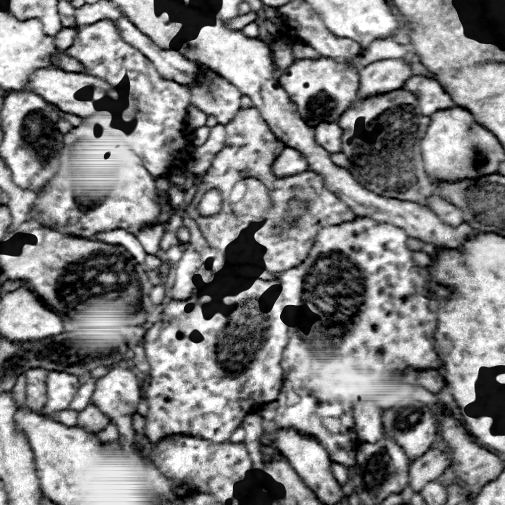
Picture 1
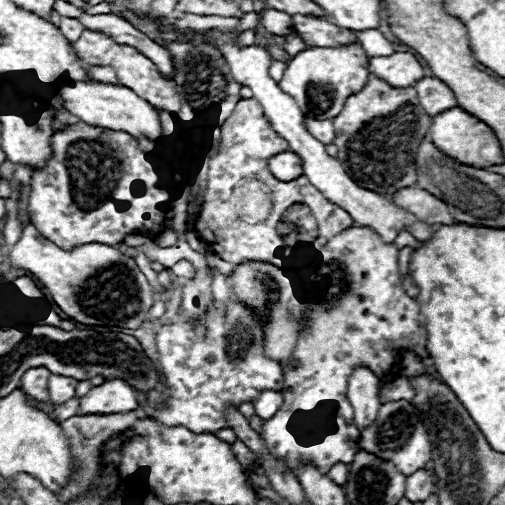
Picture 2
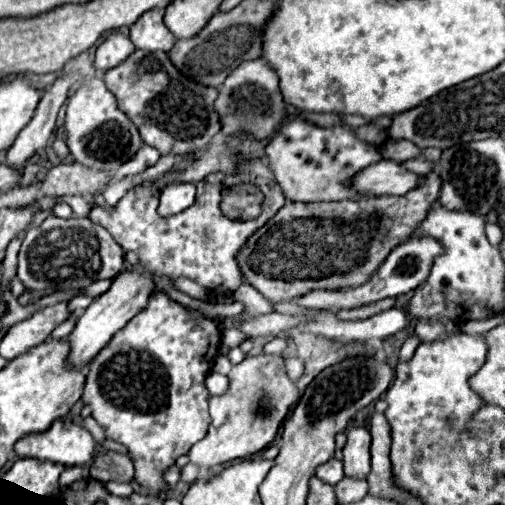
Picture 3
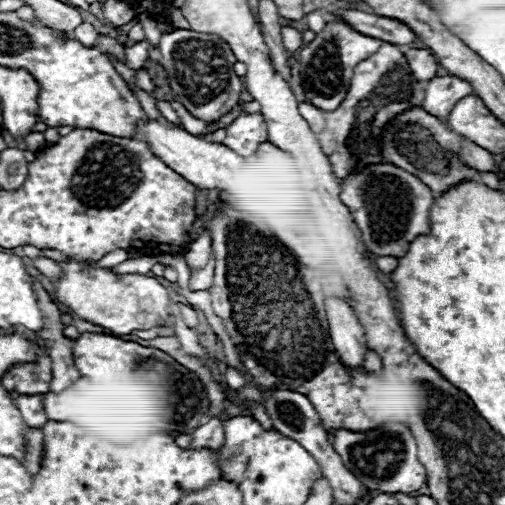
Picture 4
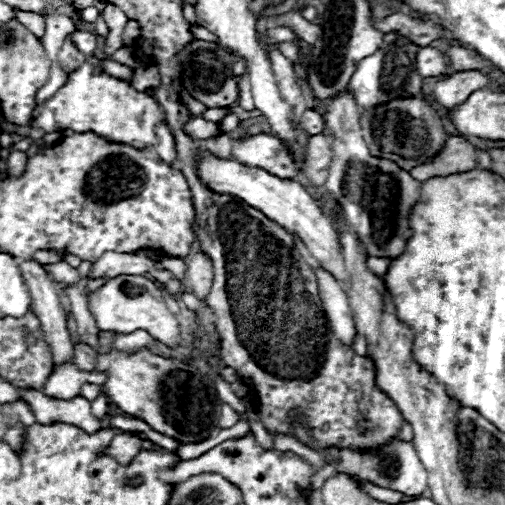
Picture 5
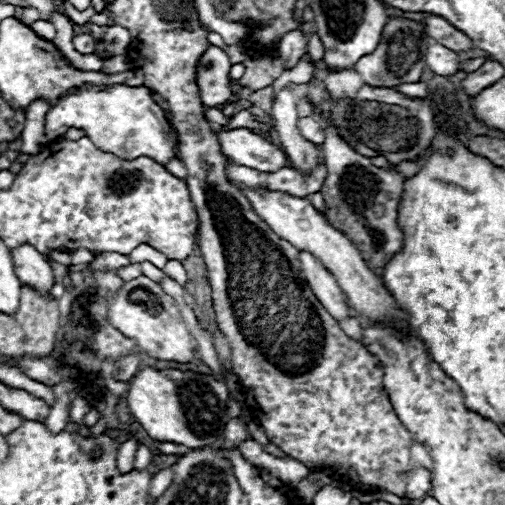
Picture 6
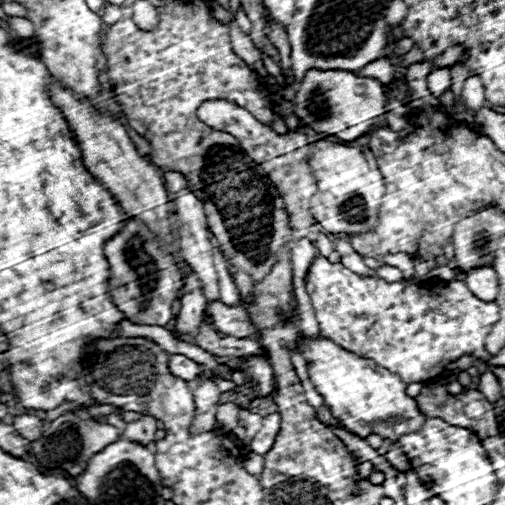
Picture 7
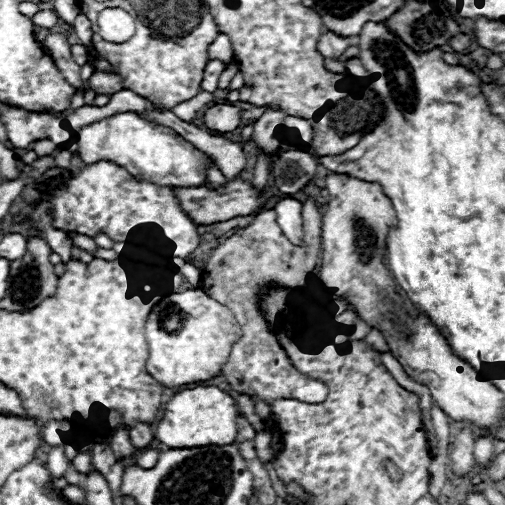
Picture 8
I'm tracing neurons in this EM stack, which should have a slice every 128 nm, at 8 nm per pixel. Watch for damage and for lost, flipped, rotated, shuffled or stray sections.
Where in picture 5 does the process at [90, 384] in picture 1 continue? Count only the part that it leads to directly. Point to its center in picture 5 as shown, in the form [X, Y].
[20, 413]

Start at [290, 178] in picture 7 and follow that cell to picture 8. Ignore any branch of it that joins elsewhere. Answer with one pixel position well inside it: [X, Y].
[246, 263]

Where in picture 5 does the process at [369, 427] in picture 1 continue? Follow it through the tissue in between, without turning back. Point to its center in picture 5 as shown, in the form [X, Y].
[339, 314]

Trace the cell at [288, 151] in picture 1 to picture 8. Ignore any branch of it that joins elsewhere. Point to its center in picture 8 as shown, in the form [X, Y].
[221, 118]

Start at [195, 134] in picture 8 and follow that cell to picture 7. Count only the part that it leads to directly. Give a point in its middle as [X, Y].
[222, 345]

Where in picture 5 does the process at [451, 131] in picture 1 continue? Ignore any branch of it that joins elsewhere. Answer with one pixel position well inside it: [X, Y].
[503, 115]

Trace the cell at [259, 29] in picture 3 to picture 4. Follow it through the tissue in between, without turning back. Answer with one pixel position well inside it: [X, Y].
[418, 143]

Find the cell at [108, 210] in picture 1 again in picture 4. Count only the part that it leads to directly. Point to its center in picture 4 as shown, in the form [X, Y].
[90, 193]

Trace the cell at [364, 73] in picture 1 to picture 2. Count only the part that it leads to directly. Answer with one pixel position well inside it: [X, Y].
[400, 70]

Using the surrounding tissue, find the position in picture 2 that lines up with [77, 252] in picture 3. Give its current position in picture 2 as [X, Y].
[207, 83]

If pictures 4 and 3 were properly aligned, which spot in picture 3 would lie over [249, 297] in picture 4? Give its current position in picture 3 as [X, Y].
[295, 268]

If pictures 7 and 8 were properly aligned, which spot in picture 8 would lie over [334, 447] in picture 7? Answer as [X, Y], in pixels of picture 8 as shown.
[146, 70]

